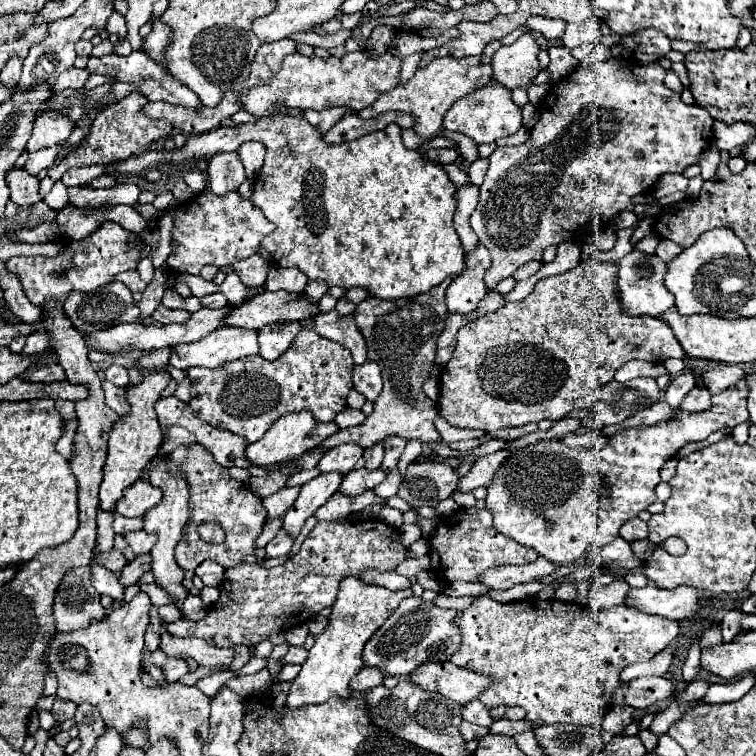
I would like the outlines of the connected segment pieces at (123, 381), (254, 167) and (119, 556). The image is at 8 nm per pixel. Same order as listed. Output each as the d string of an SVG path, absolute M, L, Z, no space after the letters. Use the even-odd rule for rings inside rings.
M111 365L111 367L105 369L105 379L111 381L111 383L115 383L115 385L119 385L119 387L127 387L127 383L129 383L129 373L127 373L127 369L121 367L121 365Z
M243 143L239 147L239 157L245 165L245 175L247 179L255 179L259 175L259 169L263 167L263 159L265 159L265 145L263 143Z
M111 549L107 553L99 553L99 557L95 557L95 561L99 561L99 565L107 567L109 571L121 571L127 565L125 555L117 549Z

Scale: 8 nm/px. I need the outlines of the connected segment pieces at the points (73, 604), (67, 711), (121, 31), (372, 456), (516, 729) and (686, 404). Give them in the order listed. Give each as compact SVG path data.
M75 567L63 575L53 601L53 617L57 631L85 629L91 619L101 619L103 607L99 593L89 585L91 567Z
M55 697L55 705L53 705L51 713L53 713L53 717L55 717L57 723L63 723L63 721L67 721L67 719L71 719L75 715L75 709L77 709L75 703L65 701L61 697Z
M111 13L111 17L107 19L107 31L113 35L119 35L119 39L125 39L125 17L119 15L119 13Z
M383 443L371 445L371 449L365 449L363 459L365 459L365 467L367 467L369 471L379 469L379 467L381 467L381 461L383 461Z
M499 719L499 721L495 721L493 725L491 725L491 733L503 733L503 735L517 735L517 733L521 733L521 731L533 731L535 727L537 727L539 723L535 723L535 725L531 725L529 721L509 721L509 719Z
M695 387L685 397L685 401L679 405L681 411L703 411L709 407L711 407L711 393L707 393L705 389L699 389L699 387Z

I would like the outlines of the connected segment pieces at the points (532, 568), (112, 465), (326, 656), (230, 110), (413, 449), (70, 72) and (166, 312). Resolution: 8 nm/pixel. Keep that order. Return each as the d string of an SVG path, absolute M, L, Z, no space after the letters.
M539 557L537 561L527 565L501 565L499 569L491 569L483 573L483 577L479 577L479 583L487 585L489 589L511 589L513 585L551 575L557 567L559 565L547 561L545 557Z
M159 349L159 351L151 351L145 357L141 357L139 365L141 365L143 383L137 387L127 387L131 413L127 417L121 417L113 425L113 431L109 435L109 453L103 465L105 477L99 488L99 509L115 511L115 501L119 501L123 497L123 491L141 477L145 465L157 455L157 449L163 443L161 425L155 415L155 401L161 397L161 391L167 387L171 377L165 371L155 371L155 367L165 367L169 361L169 355L171 355L171 349Z
M347 577L339 585L337 601L333 605L333 611L329 615L329 625L323 633L315 637L313 647L309 649L309 657L303 663L303 669L293 679L291 693L287 697L287 707L303 707L309 703L325 703L331 695L349 697L349 681L353 675L363 669L363 647L369 641L369 637L385 623L385 619L397 609L401 599L411 597L413 591L401 589L401 591L389 591L375 585L365 585L357 577Z
M227 91L223 99L215 107L203 109L187 109L181 105L171 105L165 101L155 101L143 107L143 113L151 119L167 119L175 125L177 131L195 135L195 133L207 133L211 129L219 127L219 121L223 117L231 117L239 111L239 103L235 97L235 91Z
M408 440L404 452L402 453L397 469L402 477L405 477L405 473L411 460L418 458L422 455L422 443L418 440Z
M71 67L67 71L63 71L57 81L53 83L51 91L63 91L63 89L81 89L85 85L85 81L89 79L91 71L89 69L77 69L77 67Z
M159 305L157 309L155 309L155 313L153 313L153 319L157 321L157 323L181 323L181 321L189 321L189 317L191 317L191 313L189 311L173 311L173 309L167 309L167 307L163 307L163 305Z

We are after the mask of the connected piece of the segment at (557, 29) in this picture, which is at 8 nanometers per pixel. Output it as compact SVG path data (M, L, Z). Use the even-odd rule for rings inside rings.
M529 17L533 21L533 25L529 25L529 29L541 33L545 39L559 39L563 35L565 23L559 19L545 19L545 17Z

